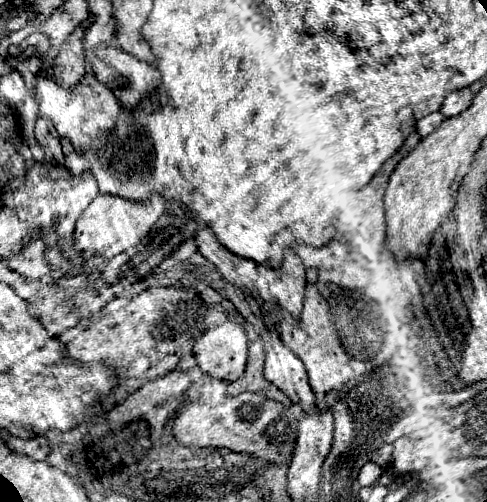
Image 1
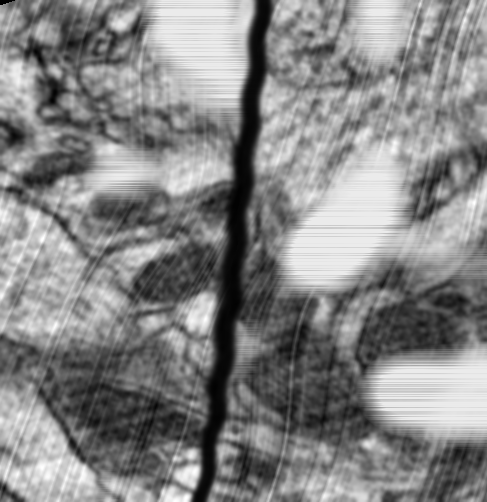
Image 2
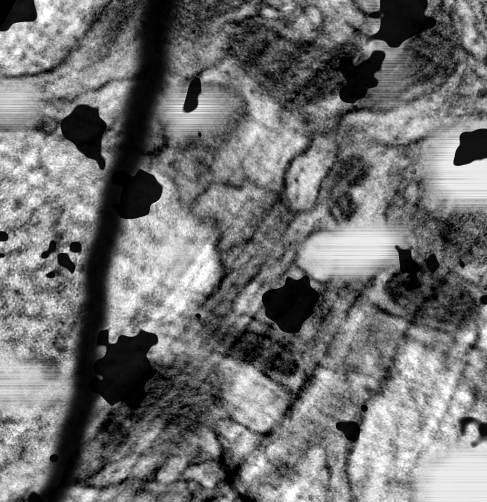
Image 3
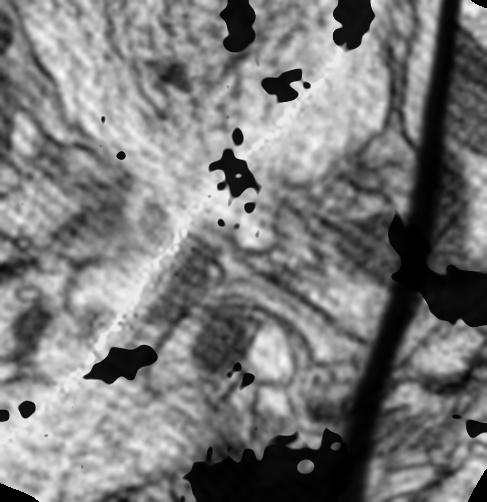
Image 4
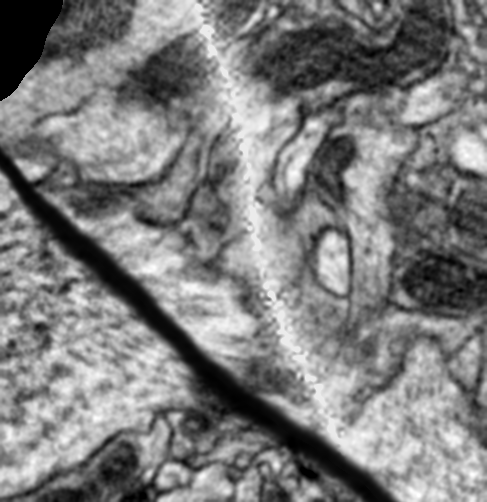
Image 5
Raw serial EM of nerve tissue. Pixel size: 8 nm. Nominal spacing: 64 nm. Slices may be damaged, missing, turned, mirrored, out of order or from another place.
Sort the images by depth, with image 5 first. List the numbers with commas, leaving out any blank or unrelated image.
5, 3, 1, 4, 2

